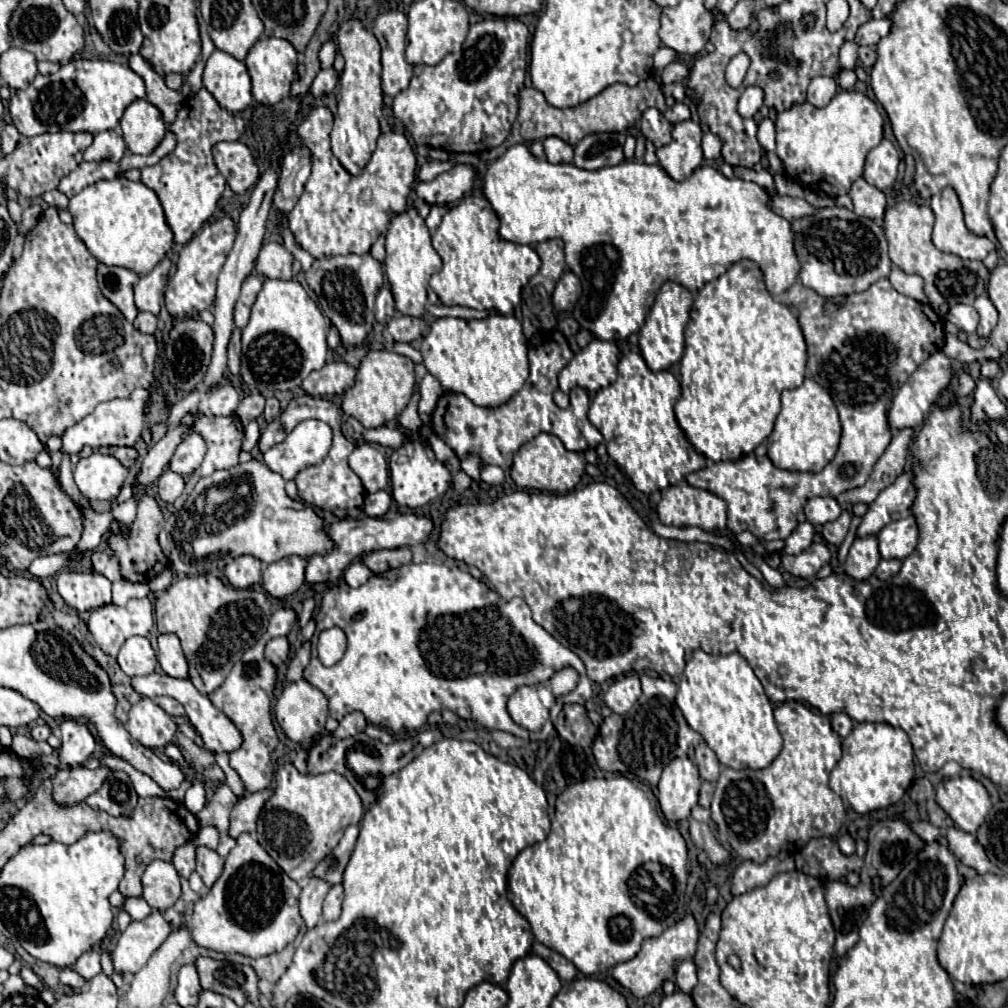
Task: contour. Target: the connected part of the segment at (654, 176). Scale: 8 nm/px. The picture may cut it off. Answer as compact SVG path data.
M513 145L513 147L507 149L505 155L501 155L489 167L489 171L485 175L483 193L489 199L491 207L497 211L499 219L501 219L501 229L499 229L501 239L507 239L507 241L513 241L513 243L523 243L523 245L535 245L535 243L541 243L541 241L553 239L553 237L563 239L567 267L579 277L581 287L583 287L581 299L577 301L577 305L573 309L573 317L581 323L583 329L589 329L597 339L617 341L619 337L625 339L631 333L637 333L643 327L643 323L645 323L645 317L647 317L647 313L649 313L649 309L651 309L651 305L653 305L653 301L657 297L659 287L667 279L669 281L677 281L679 285L683 285L689 291L699 291L701 285L705 285L707 281L713 281L721 273L725 273L725 269L729 269L729 265L733 265L733 263L737 263L741 259L753 259L761 267L761 271L765 273L765 285L767 285L769 293L773 297L777 297L777 295L789 291L791 285L799 277L801 265L797 261L795 247L793 247L791 223L787 219L783 219L781 215L773 213L773 209L769 209L769 191L765 187L759 187L757 183L749 183L749 181L743 181L743 179L727 179L721 171L717 171L715 167L709 167L709 165L697 167L693 171L693 175L689 179L685 179L685 181L673 181L665 173L665 169L659 167L659 165L647 165L647 163L639 163L639 161L623 161L617 167L603 167L603 169L597 169L597 171L587 171L587 169L577 169L571 163L569 165L565 165L565 163L553 165L549 161L541 161L541 159L533 157L531 151L525 145Z

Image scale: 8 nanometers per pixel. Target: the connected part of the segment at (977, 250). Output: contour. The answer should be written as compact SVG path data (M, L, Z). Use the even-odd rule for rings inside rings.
M951 187L931 197L931 209L935 213L933 243L939 251L959 255L961 259L983 261L987 253L995 249L993 241L989 241L987 237L979 237L967 229L959 197Z

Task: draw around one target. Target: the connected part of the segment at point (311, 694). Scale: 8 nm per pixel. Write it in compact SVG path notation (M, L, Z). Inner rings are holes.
M299 679L289 683L279 695L275 715L285 735L309 749L313 737L325 731L325 721L329 715L327 697L309 681Z

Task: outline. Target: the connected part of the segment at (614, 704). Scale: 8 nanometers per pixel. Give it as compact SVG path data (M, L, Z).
M633 673L613 681L611 687L607 689L603 701L613 713L621 715L621 713L627 713L635 705L639 695L641 695L641 683L639 683L637 674Z

